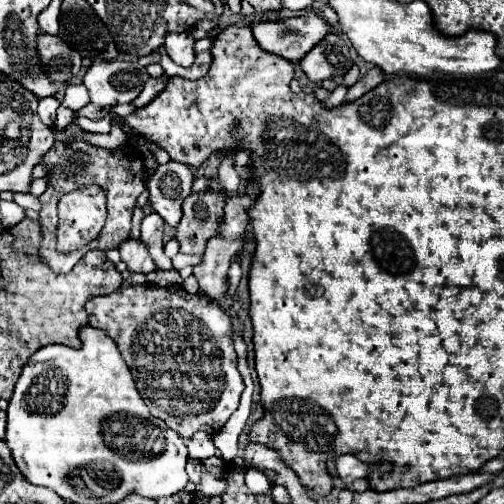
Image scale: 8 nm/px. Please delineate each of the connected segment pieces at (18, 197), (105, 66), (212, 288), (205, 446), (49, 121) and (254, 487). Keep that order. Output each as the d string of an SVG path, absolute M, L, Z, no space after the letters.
M15 193L13 195L13 201L19 207L23 207L23 209L35 209L35 211L39 211L39 199L33 197L31 193Z
M97 61L87 69L83 83L91 103L107 107L137 99L147 79L147 69L137 61Z
M247 187L247 193L243 197L231 197L227 203L225 203L225 217L223 221L219 223L219 235L215 235L209 243L207 243L207 251L203 253L203 261L199 265L193 267L193 275L197 277L199 281L199 291L211 299L215 299L225 311L231 307L233 301L225 301L221 303L219 299L225 295L227 287L225 287L225 277L227 277L227 269L229 269L229 261L235 257L235 253L243 247L243 235L245 235L245 229L247 229L247 209L253 205L257 197L257 191Z
M193 435L187 443L189 447L189 457L191 459L205 459L215 455L215 445L213 441L199 441L199 435Z
M45 97L45 99L39 101L37 113L39 113L39 117L41 117L41 121L45 125L51 127L55 123L55 111L57 111L57 107L59 107L59 101L55 97Z
M247 463L247 475L245 475L245 483L247 483L247 487L249 487L249 491L251 493L267 493L267 489L271 489L271 483L269 483L269 479L259 471L259 469L255 469L253 465L249 465Z

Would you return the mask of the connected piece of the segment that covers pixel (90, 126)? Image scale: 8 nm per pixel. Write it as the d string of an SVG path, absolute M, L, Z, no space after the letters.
M105 115L105 119L99 121L91 121L87 117L77 117L79 127L83 127L85 131L93 131L93 133L109 133L111 129L111 115Z

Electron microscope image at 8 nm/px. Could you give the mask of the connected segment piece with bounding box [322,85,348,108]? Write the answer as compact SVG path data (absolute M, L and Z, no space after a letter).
M339 85L336 89L331 93L331 95L324 100L322 103L325 107L336 107L343 103L343 100L347 94L348 88L344 85Z

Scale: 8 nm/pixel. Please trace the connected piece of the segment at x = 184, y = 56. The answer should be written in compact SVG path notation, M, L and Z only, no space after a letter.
M167 33L165 35L165 51L181 67L191 67L195 59L193 43L195 39L191 37L191 33Z

